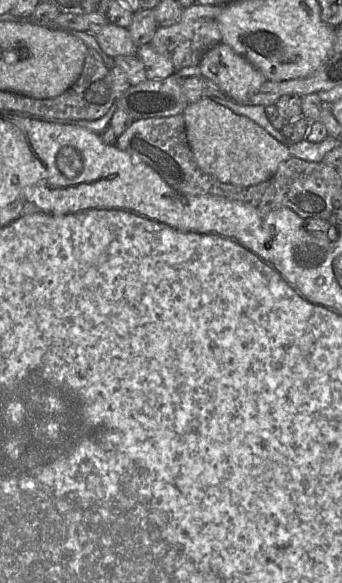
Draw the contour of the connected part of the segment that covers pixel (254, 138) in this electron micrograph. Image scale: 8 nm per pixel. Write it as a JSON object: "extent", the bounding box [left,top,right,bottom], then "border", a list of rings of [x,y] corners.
{"extent":[182,98,290,186],"border":[[[209,98],[188,104],[182,115],[185,119],[187,141],[198,167],[221,182],[237,186],[257,185],[270,179],[279,165],[290,156],[287,144],[281,143],[246,116],[237,115],[229,108]]]}

